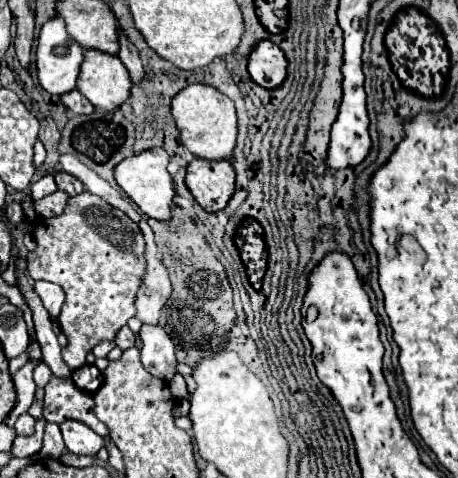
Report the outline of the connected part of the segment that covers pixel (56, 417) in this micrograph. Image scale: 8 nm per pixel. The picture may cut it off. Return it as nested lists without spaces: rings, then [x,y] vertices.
[[[52,376],[50,384],[46,384],[44,396],[44,418],[46,422],[62,424],[64,420],[78,420],[90,426],[102,438],[108,438],[108,426],[100,422],[94,414],[94,398],[80,392],[72,380],[56,380]]]

